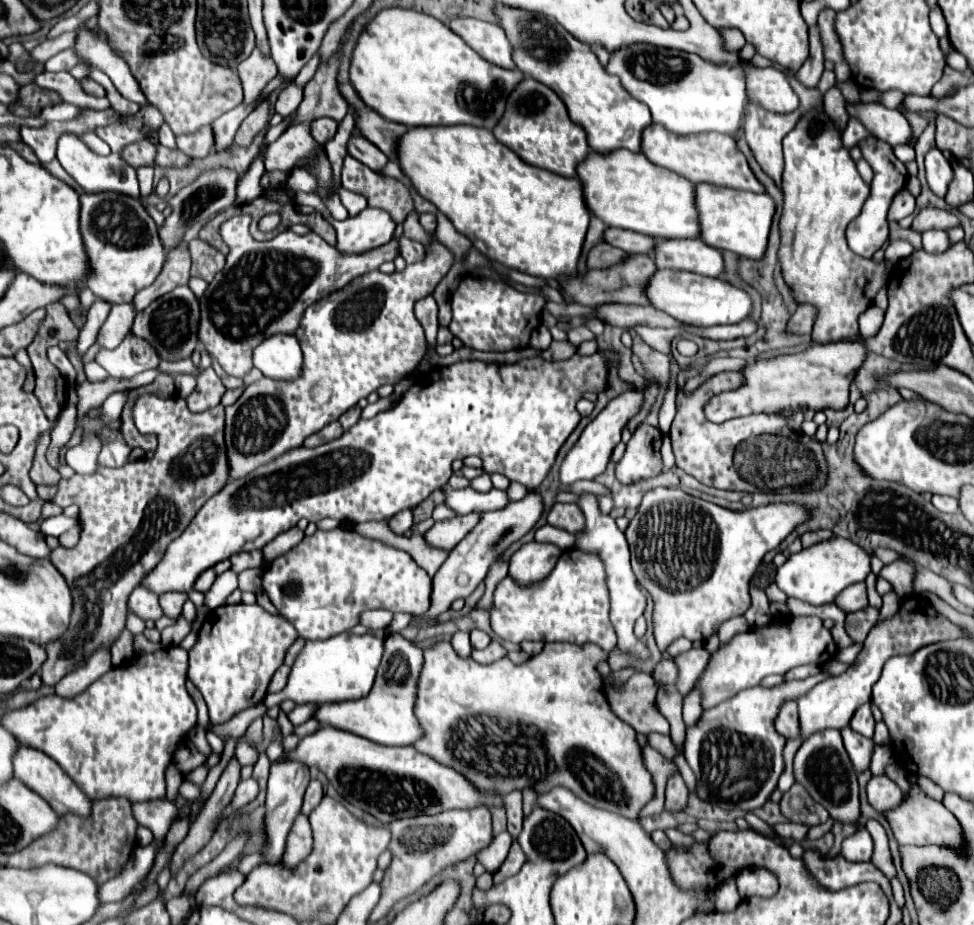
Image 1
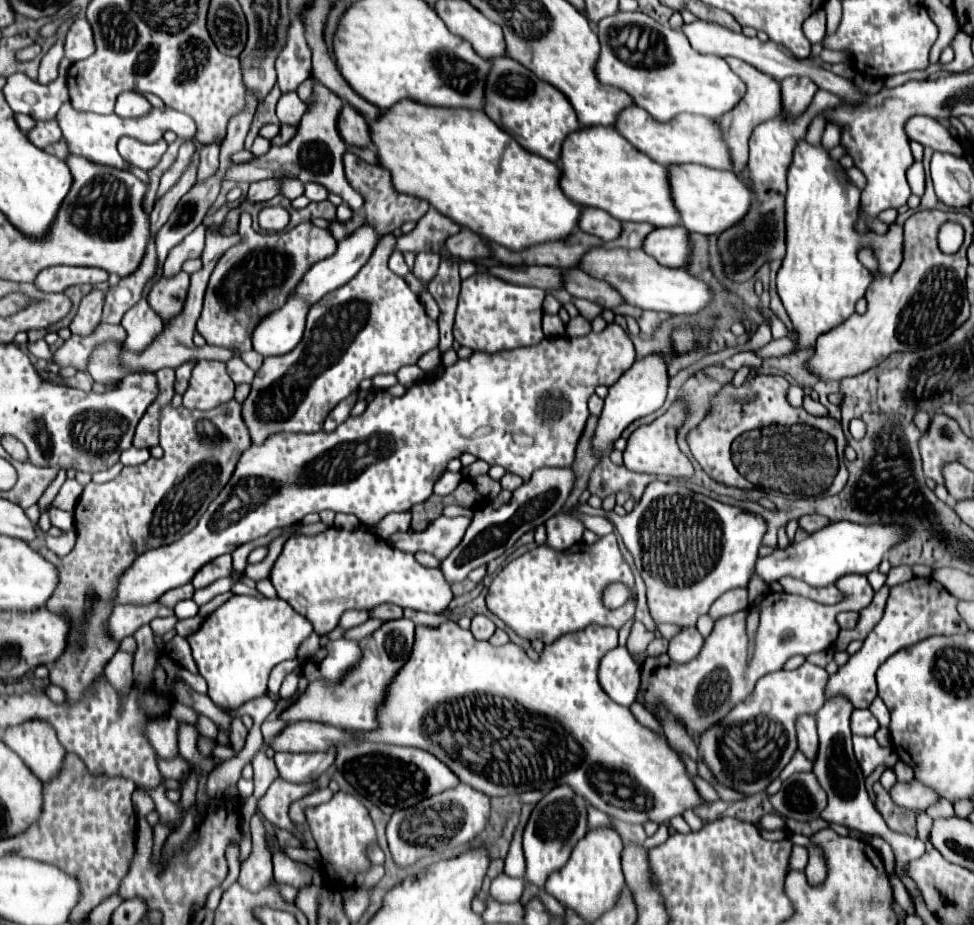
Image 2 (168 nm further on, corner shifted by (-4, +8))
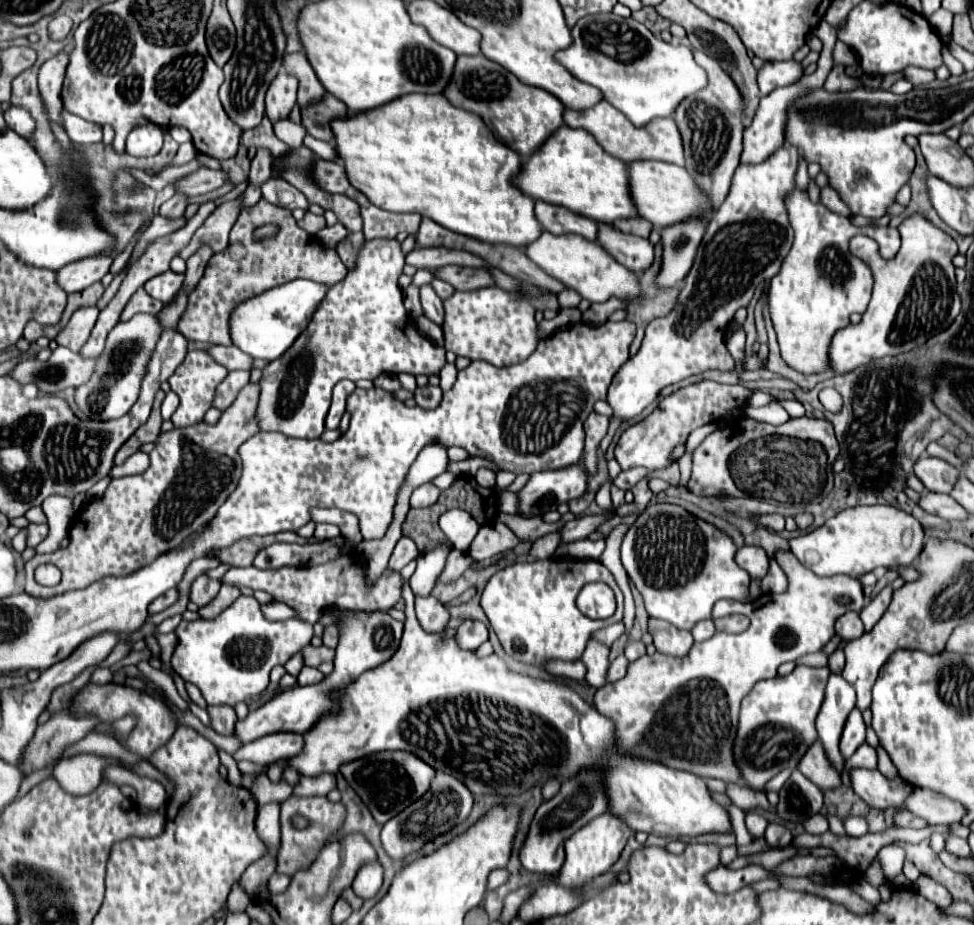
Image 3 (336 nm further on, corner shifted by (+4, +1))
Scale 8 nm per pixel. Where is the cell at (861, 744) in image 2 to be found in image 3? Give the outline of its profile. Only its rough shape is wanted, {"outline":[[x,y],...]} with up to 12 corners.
{"outline":[[850,769],[852,789],[870,807],[900,807],[912,785]]}

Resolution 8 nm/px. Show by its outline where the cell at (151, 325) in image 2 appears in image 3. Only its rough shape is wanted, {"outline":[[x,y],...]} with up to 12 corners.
{"outline":[[144,289],[136,291],[124,307],[120,321],[136,313],[156,315],[164,305]]}

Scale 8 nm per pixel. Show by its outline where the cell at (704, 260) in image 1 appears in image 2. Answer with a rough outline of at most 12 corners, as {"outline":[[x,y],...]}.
{"outline":[[684,226],[654,228],[642,250],[662,266],[688,262]]}

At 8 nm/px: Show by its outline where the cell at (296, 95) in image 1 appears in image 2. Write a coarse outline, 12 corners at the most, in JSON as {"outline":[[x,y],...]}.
{"outline":[[296,92],[278,100],[282,124],[298,126],[306,104]]}

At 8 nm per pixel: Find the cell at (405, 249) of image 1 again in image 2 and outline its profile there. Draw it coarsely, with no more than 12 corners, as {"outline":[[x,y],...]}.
{"outline":[[420,252],[412,274],[420,282],[436,276],[440,256]]}

